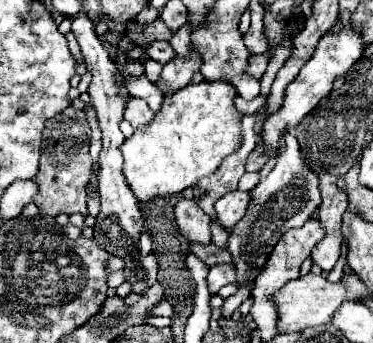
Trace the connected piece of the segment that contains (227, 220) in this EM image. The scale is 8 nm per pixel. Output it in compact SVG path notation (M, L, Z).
M231 191L223 195L215 203L215 213L217 213L219 223L229 231L235 225L235 221L239 221L245 215L249 201L251 201L251 195L243 191Z

